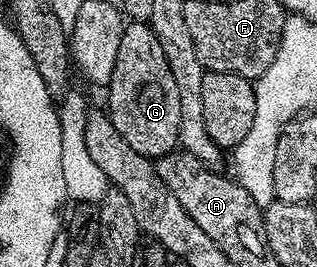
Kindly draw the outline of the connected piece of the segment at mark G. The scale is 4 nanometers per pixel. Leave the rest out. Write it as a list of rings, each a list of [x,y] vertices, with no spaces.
[[[137,20],[124,24],[121,47],[117,47],[117,63],[105,93],[105,109],[113,127],[117,127],[121,139],[125,139],[133,151],[152,159],[176,152],[181,127],[181,95],[177,95],[177,83],[173,71],[169,71],[161,39],[157,39],[150,24]]]

